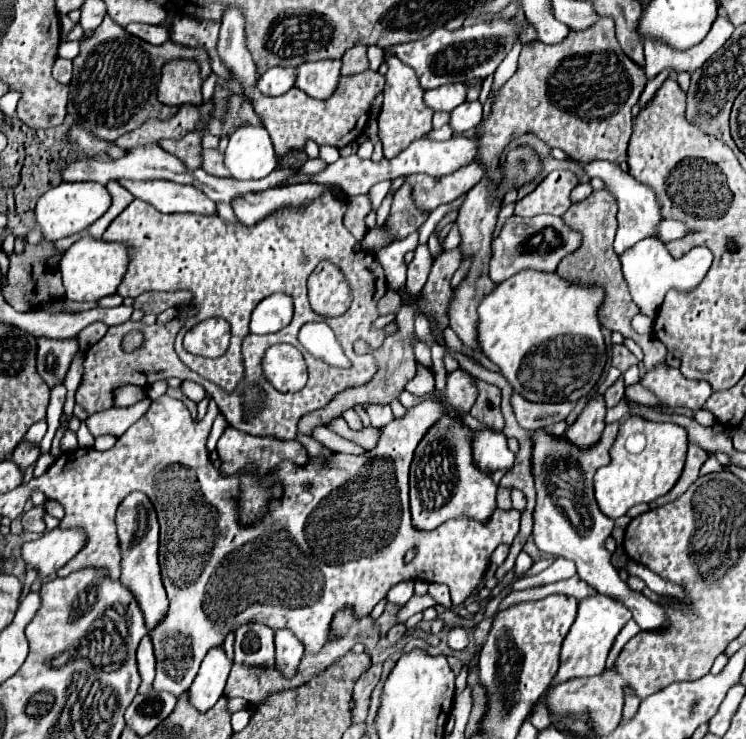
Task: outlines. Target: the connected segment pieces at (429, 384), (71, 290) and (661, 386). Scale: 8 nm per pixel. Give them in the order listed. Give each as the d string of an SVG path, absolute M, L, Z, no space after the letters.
M419 365L415 377L407 383L405 389L407 389L411 395L415 395L415 397L423 397L423 395L435 391L435 379L433 379L433 375L431 375L423 365Z
M85 235L79 239L71 249L65 251L63 259L59 261L59 271L63 275L63 285L67 291L69 301L99 301L101 297L113 295L127 273L129 267L129 245L125 243L109 243L103 239L93 239Z
M659 365L657 369L645 373L641 385L653 391L663 405L687 407L691 411L699 411L713 393L705 381L685 379L679 369L669 365Z

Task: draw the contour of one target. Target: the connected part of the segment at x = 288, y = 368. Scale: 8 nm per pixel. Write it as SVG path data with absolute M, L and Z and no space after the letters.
M279 343L271 346L263 361L264 377L281 393L295 393L307 383L307 367L299 349Z

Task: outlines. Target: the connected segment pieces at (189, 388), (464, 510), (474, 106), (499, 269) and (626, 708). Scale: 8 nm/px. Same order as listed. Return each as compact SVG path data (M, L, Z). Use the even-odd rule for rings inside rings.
M185 381L181 389L183 389L183 393L185 393L191 401L195 401L195 403L199 403L199 401L205 397L205 389L203 389L201 385L193 383L193 381Z
M435 423L431 431L421 439L409 477L409 497L411 497L411 523L417 531L437 529L447 519L467 515L481 523L487 523L497 509L495 495L497 485L493 479L481 471L477 471L471 463L471 443L469 429L453 423Z
M465 101L455 111L451 111L451 129L455 133L465 133L469 129L475 129L481 123L481 111L483 105L479 101Z
M515 215L507 219L501 235L491 245L489 259L489 277L497 285L517 271L537 269L537 271L555 271L559 261L581 245L581 233L563 223L561 217L555 215L537 215L529 219L517 219Z
M629 689L625 691L627 695L627 699L625 699L625 705L623 705L623 717L633 717L635 713L637 713L637 709L639 709L639 703L641 703L641 699L637 699Z

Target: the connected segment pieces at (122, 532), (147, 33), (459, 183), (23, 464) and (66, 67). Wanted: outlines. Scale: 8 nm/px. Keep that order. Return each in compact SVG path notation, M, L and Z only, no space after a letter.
M131 493L117 509L117 533L121 541L121 583L133 591L135 599L141 603L147 627L155 627L161 621L161 615L167 611L167 595L159 573L157 547L159 547L159 523L151 501L143 493Z
M129 23L123 27L129 35L145 39L151 45L163 45L169 39L169 29L167 27L157 27L157 25L145 25L145 23Z
M473 159L467 166L441 179L429 179L425 175L409 175L405 179L413 185L415 203L421 209L433 211L435 207L448 204L468 192L481 180L483 174L482 164Z
M23 441L23 443L17 447L17 451L13 453L13 461L15 461L21 469L27 469L29 465L33 465L33 463L37 461L39 455L41 455L39 445L31 445L31 443Z
M57 59L57 63L53 65L53 77L55 77L59 83L69 85L71 73L73 73L73 63L71 63L69 59Z

